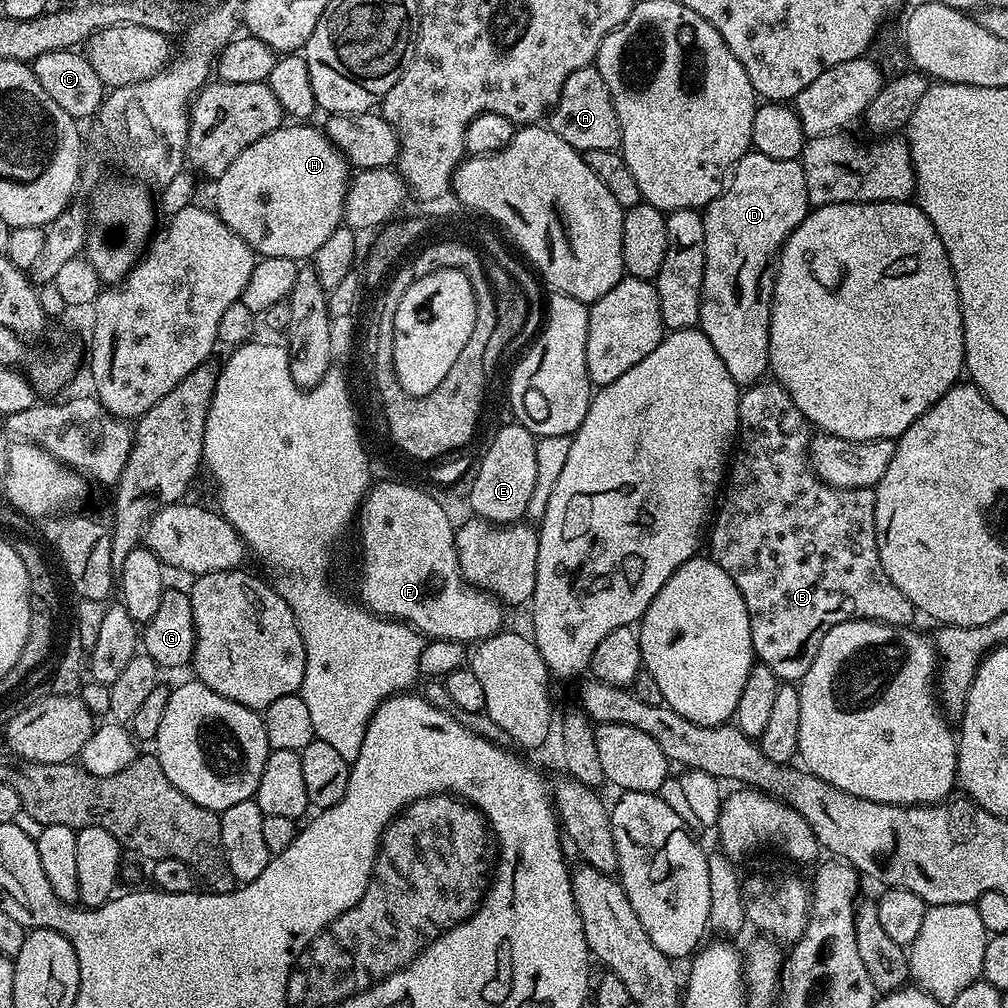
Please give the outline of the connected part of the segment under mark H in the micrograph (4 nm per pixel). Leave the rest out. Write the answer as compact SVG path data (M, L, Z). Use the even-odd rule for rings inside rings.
M288 122L279 128L275 128L270 134L258 138L258 142L246 146L246 150L242 150L242 154L238 154L238 158L234 158L234 162L230 162L230 166L226 166L223 174L215 177L216 204L214 203L214 211L216 215L220 217L220 221L226 227L234 230L234 234L238 234L238 238L242 238L249 244L257 257L273 256L274 258L290 258L297 262L307 261L304 259L307 256L308 259L315 257L316 251L322 246L322 242L326 242L326 238L330 238L330 234L334 234L334 230L341 227L344 218L344 199L350 183L350 165L327 135L321 129L319 132L318 129L311 128L310 125L311 123L308 122Z

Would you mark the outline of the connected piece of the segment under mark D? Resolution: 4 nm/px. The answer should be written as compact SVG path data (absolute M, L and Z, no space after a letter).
M749 150L745 152L744 157L734 165L730 172L730 179L727 181L726 187L719 196L715 196L710 203L703 209L702 215L704 225L706 226L706 266L704 267L704 277L702 278L702 294L700 295L700 323L698 325L701 332L706 334L706 338L710 338L710 346L714 346L714 350L718 350L718 358L722 358L722 362L726 366L726 370L730 370L730 378L734 378L734 382L741 386L752 386L761 379L763 372L769 371L768 355L770 354L770 314L772 313L772 286L773 277L769 275L770 264L768 268L768 260L775 261L781 248L784 247L786 238L790 238L790 234L800 223L808 217L810 205L808 202L808 191L806 190L806 174L804 173L804 165L800 160L783 160L782 158L766 158L766 154Z

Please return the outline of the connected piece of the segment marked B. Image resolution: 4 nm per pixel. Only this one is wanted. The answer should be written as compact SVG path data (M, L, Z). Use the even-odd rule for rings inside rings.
M760 382L749 387L740 397L738 443L735 445L734 459L731 461L730 471L727 473L726 483L722 488L722 499L719 501L714 519L710 524L710 544L712 540L710 556L711 559L718 562L718 566L722 566L722 570L726 570L726 574L730 574L730 578L734 578L734 586L738 586L738 590L746 602L755 659L759 663L770 666L770 670L774 670L774 674L780 681L799 682L806 674L806 670L810 670L810 662L814 662L814 654L818 650L822 638L826 638L826 634L830 634L830 630L834 630L834 626L851 620L876 620L880 624L893 624L902 628L911 625L912 619L917 619L918 613L910 602L910 598L906 598L906 594L902 594L902 590L898 590L898 586L894 586L890 582L890 578L882 566L882 558L878 558L878 538L874 522L875 488L835 488L820 479L812 471L810 463L808 451L814 432L808 420L802 414L802 410L798 410L798 406L794 404L794 398L790 398L790 394L786 394L783 386L775 382L764 383Z

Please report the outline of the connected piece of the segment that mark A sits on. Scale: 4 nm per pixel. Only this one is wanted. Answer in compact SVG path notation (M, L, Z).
M595 66L574 70L574 74L566 78L559 103L547 117L546 124L554 134L558 134L558 138L570 142L570 146L574 146L582 154L590 150L615 152L620 147L618 114L614 110L610 90Z

